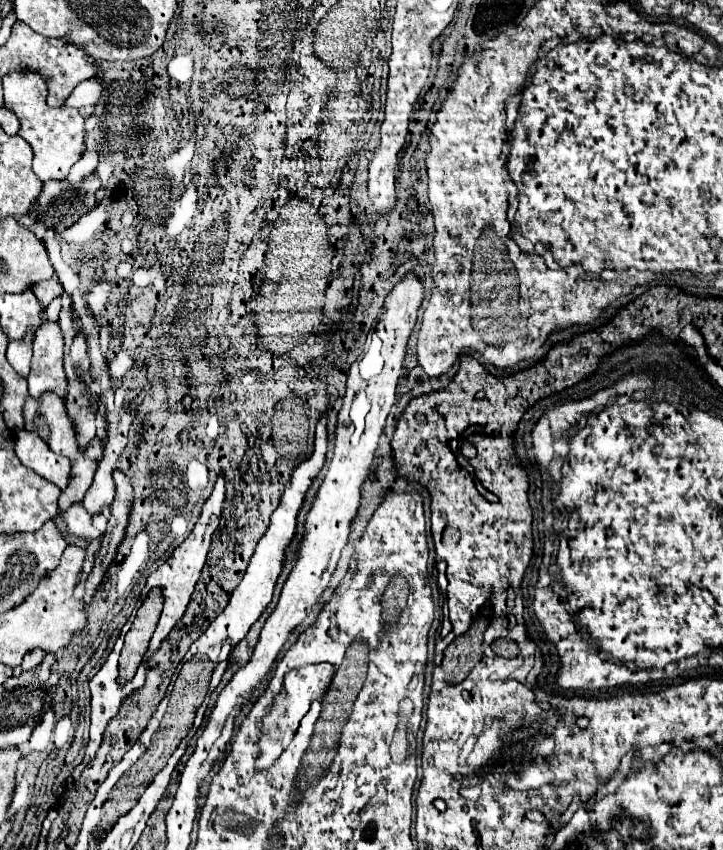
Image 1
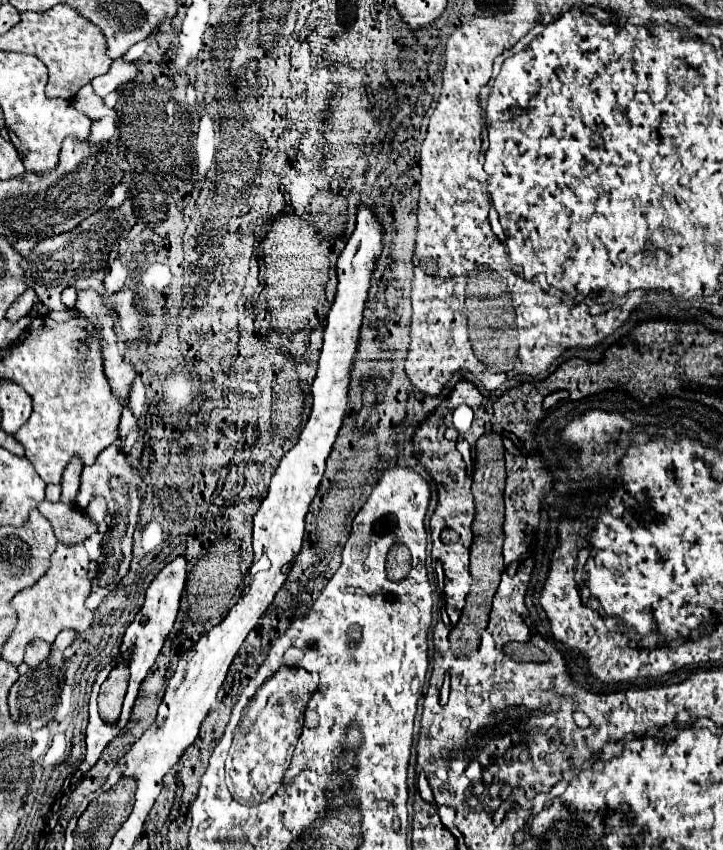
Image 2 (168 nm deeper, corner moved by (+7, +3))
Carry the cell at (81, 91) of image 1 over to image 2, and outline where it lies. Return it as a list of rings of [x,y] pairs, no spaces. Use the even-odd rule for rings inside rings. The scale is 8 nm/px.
[[[118,58],[118,60],[112,62],[112,66],[110,66],[110,70],[106,74],[96,76],[92,80],[92,88],[94,88],[94,92],[98,96],[106,96],[106,94],[118,90],[122,84],[134,80],[136,74],[138,74],[138,68],[136,68],[134,62]]]

